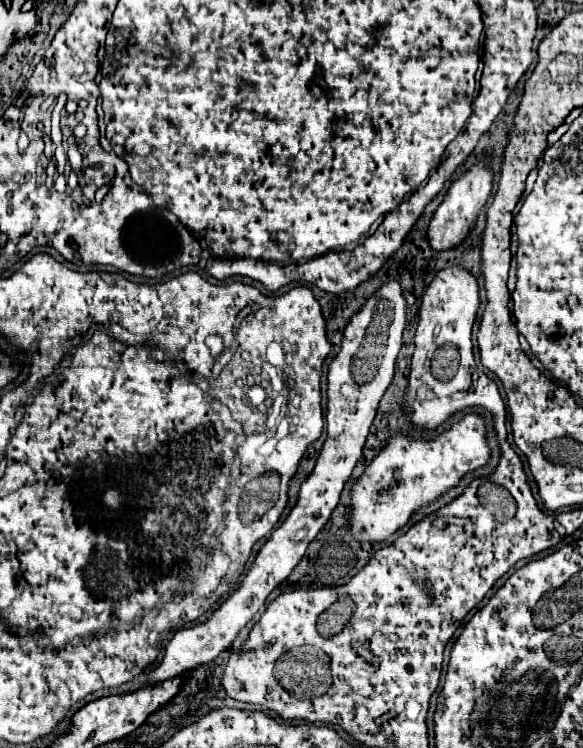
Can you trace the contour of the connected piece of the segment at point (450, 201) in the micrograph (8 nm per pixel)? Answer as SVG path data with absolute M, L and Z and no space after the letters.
M486 164L474 166L472 170L464 172L458 180L452 182L444 202L438 206L438 210L434 212L432 222L428 226L428 242L430 242L434 252L454 250L464 242L464 238L472 230L480 210L484 208L490 192L492 192L492 172L490 172L490 168Z

